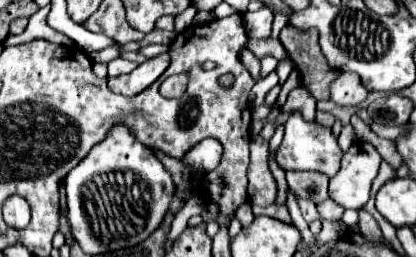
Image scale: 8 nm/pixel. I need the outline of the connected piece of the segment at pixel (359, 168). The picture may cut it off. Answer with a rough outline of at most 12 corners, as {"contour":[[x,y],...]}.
{"contour":[[355,142],[329,180],[329,196],[359,210],[369,200],[381,156]]}

